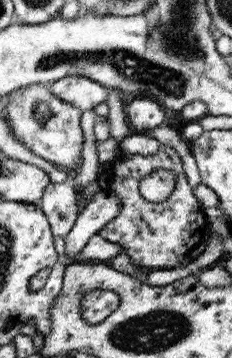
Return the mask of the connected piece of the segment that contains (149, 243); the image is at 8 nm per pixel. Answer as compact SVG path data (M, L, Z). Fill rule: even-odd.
M168 144L158 146L158 150L150 156L140 154L119 153L107 164L105 173L109 181L109 190L120 201L120 210L95 234L106 242L116 243L124 248L132 264L157 269L176 267L182 258L193 248L205 242L210 228L204 216L204 208L198 204L191 194L191 187L186 183L182 160L174 148ZM162 168L174 172L175 186L168 199L162 202L148 202L140 197L138 184L152 170Z

